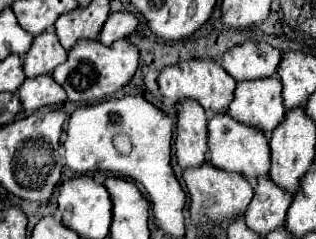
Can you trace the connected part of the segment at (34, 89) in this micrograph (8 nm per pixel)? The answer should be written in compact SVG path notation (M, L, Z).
M51 76L27 78L19 88L19 100L27 114L33 114L47 106L57 106L65 102L63 88Z

